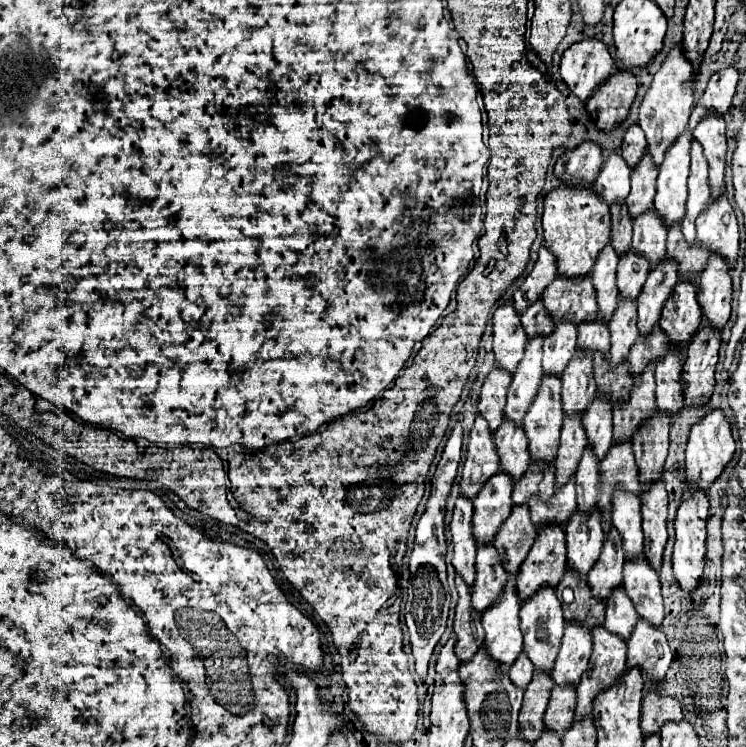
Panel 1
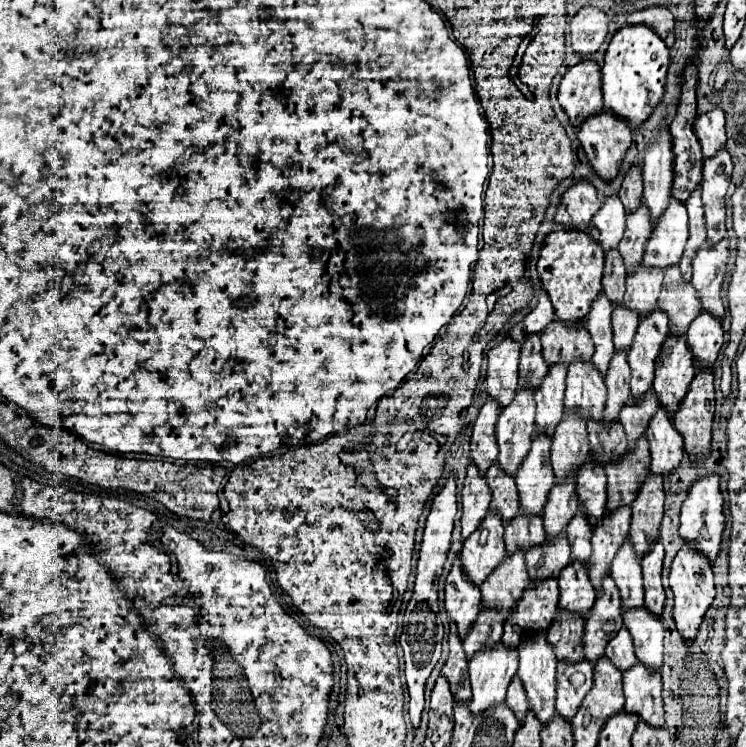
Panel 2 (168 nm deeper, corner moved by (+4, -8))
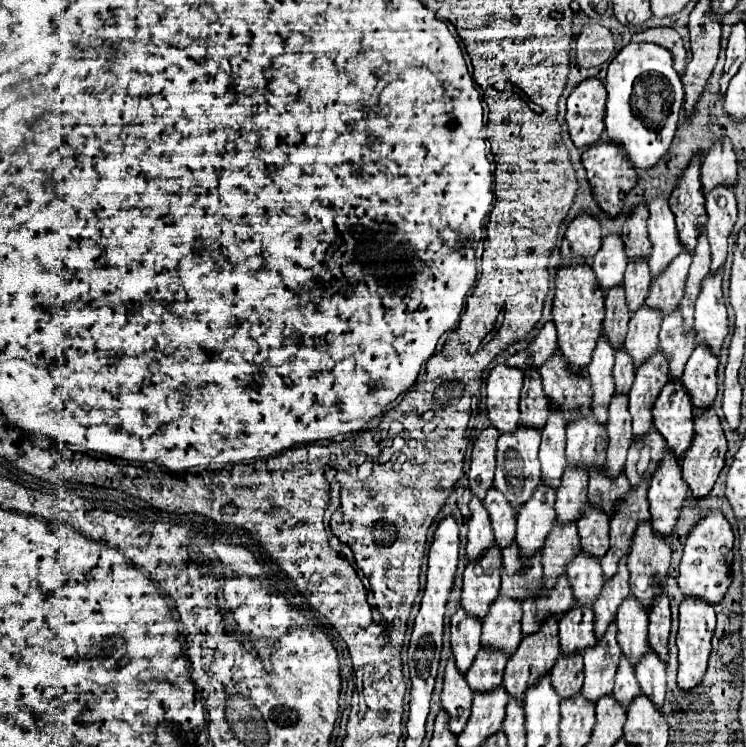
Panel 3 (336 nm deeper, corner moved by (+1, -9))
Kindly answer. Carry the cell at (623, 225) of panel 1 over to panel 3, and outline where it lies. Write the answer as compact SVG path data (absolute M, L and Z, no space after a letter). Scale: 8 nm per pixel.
M612 288L606 294L606 318L604 318L604 336L616 348L624 344L624 336L628 332L630 310L626 306L624 288Z

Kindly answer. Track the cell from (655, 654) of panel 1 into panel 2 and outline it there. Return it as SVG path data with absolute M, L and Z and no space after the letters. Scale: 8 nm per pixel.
M637 661L629 671L623 671L625 711L637 713L649 725L663 725L663 697L661 697L661 673L649 671Z

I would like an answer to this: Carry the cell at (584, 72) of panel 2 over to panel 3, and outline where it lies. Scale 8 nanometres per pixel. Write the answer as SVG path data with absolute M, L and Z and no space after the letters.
M596 78L584 80L570 94L566 124L576 148L588 148L600 142L604 132L604 104L606 88Z

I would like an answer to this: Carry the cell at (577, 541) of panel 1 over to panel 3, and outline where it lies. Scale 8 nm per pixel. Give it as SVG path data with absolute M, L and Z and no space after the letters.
M576 604L560 618L560 648L562 652L584 652L592 644L596 644L594 612Z

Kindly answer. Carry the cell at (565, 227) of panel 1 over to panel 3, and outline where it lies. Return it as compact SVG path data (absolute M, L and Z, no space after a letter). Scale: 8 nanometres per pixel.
M566 266L558 270L556 276L556 296L552 306L552 322L558 328L558 348L564 358L568 358L568 368L580 372L592 360L598 336L602 334L604 320L604 292L596 282L590 266Z

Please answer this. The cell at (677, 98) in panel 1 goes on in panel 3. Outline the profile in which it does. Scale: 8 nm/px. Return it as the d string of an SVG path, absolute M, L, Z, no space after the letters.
M656 198L648 206L650 218L648 218L648 234L652 242L652 254L648 258L648 268L652 276L668 264L668 260L676 258L676 252L680 252L680 242L678 242L678 232L676 232L676 222L674 214L668 206L666 200Z

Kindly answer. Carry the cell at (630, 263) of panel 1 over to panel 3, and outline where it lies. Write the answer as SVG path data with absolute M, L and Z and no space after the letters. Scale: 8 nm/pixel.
M626 348L616 350L616 364L612 370L614 376L614 384L616 384L616 392L614 394L628 394L634 382L634 364L632 358L628 356Z

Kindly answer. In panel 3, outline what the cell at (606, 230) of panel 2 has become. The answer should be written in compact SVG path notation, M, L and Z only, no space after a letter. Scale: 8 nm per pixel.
M610 234L602 240L600 252L594 256L592 270L596 274L598 286L608 292L610 288L622 286L624 282L624 268L628 258L624 254L624 242L618 234Z

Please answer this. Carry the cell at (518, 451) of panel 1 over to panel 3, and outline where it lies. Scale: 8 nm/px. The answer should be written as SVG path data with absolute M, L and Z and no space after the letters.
M494 488L486 494L484 508L490 514L490 522L492 522L492 530L494 530L494 536L496 536L496 544L500 548L506 548L508 544L514 542L514 534L516 534L516 512L514 512L514 508Z

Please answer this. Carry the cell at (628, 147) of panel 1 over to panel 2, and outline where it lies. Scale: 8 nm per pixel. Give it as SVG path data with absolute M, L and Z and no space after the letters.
M633 165L633 167L629 167L629 175L625 175L621 191L619 191L619 199L625 205L627 213L631 213L633 209L639 207L641 191L643 191L643 185L641 185L641 165Z

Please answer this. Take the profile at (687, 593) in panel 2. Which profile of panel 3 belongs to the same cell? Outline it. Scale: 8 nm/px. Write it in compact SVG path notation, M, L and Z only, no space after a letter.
M684 598L684 602L680 604L680 630L678 630L678 662L680 662L680 668L678 668L678 688L688 692L696 686L702 684L702 678L704 678L704 672L708 668L708 656L710 656L710 640L712 640L712 634L714 634L714 626L716 626L716 614L714 614L714 608L710 604L706 604L704 600L698 600L698 598Z

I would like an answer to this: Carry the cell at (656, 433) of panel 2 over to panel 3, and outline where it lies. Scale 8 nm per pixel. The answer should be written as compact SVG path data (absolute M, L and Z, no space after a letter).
M666 452L658 472L650 478L650 490L648 490L652 528L658 536L662 538L672 536L686 496L688 496L688 486L682 480L680 462L674 454Z

